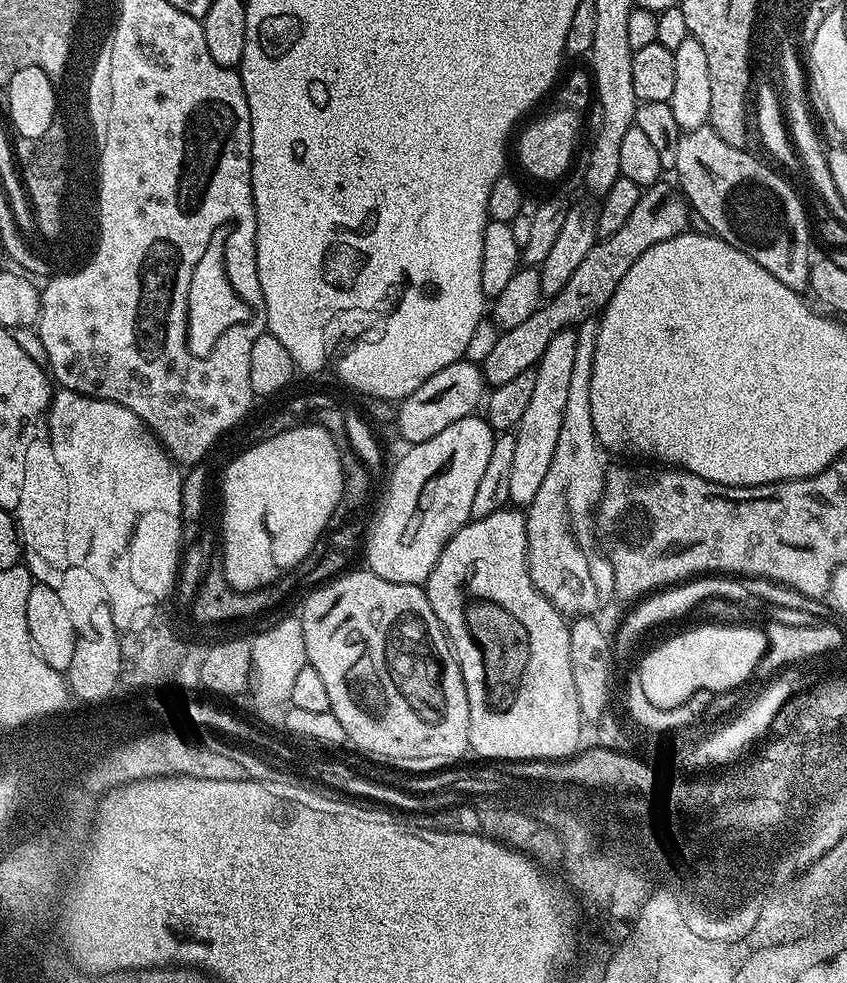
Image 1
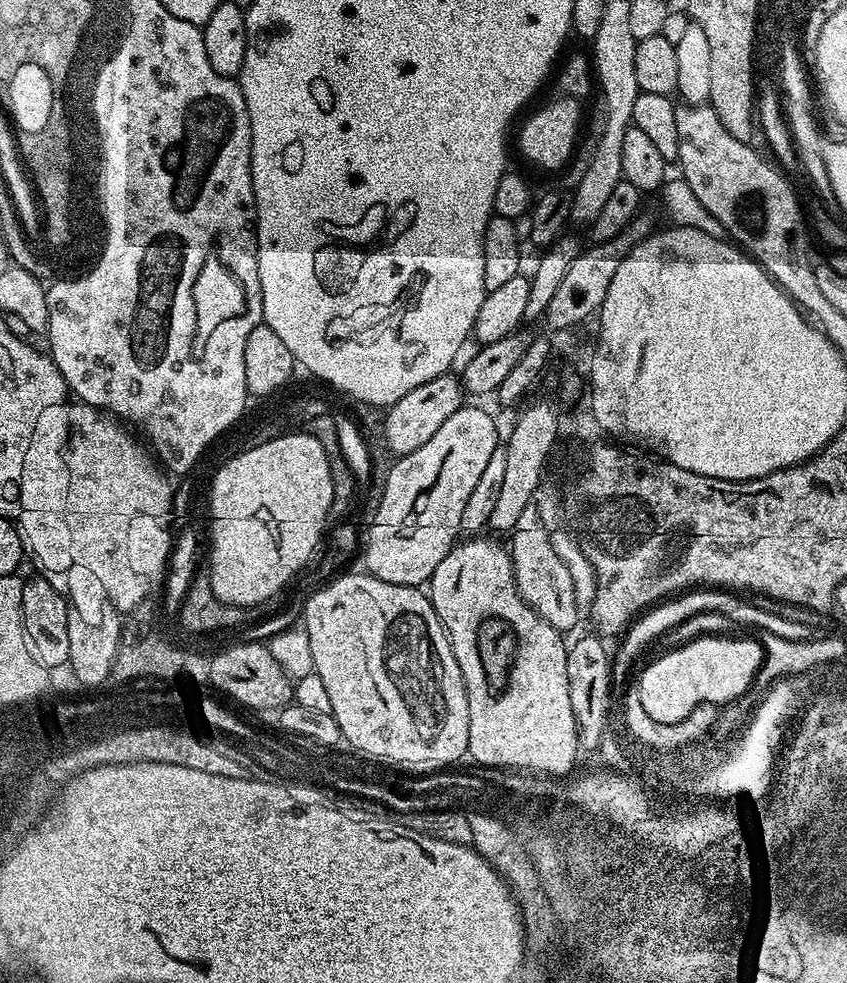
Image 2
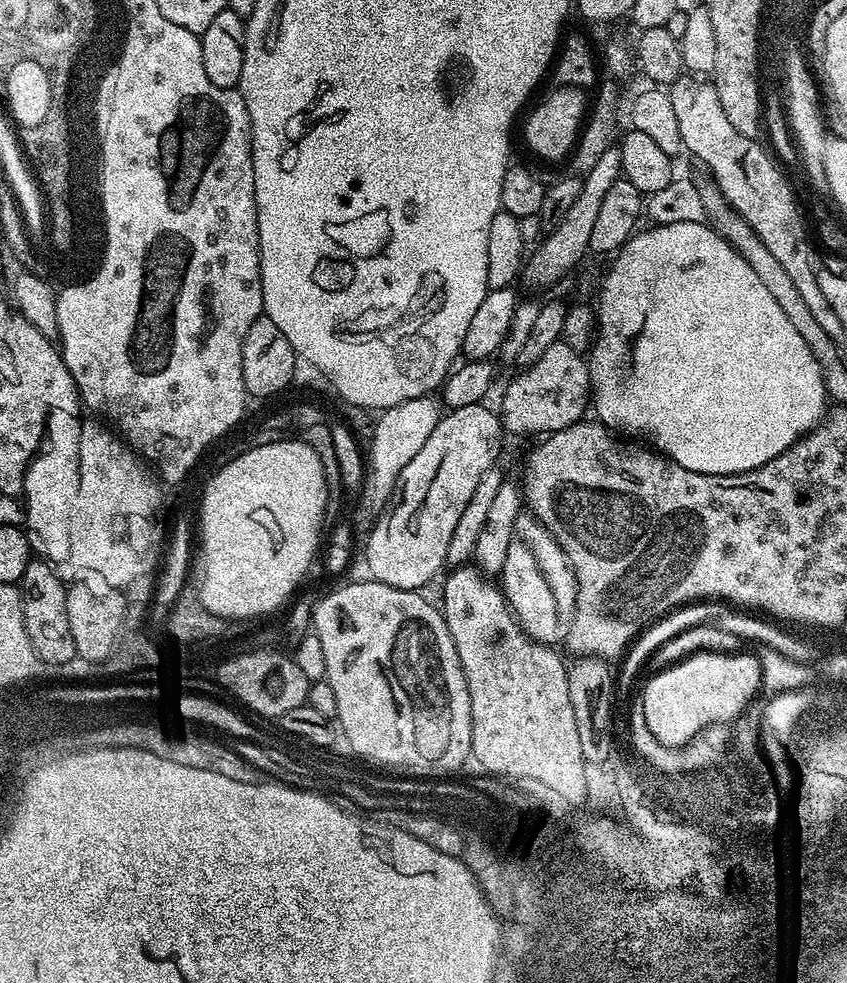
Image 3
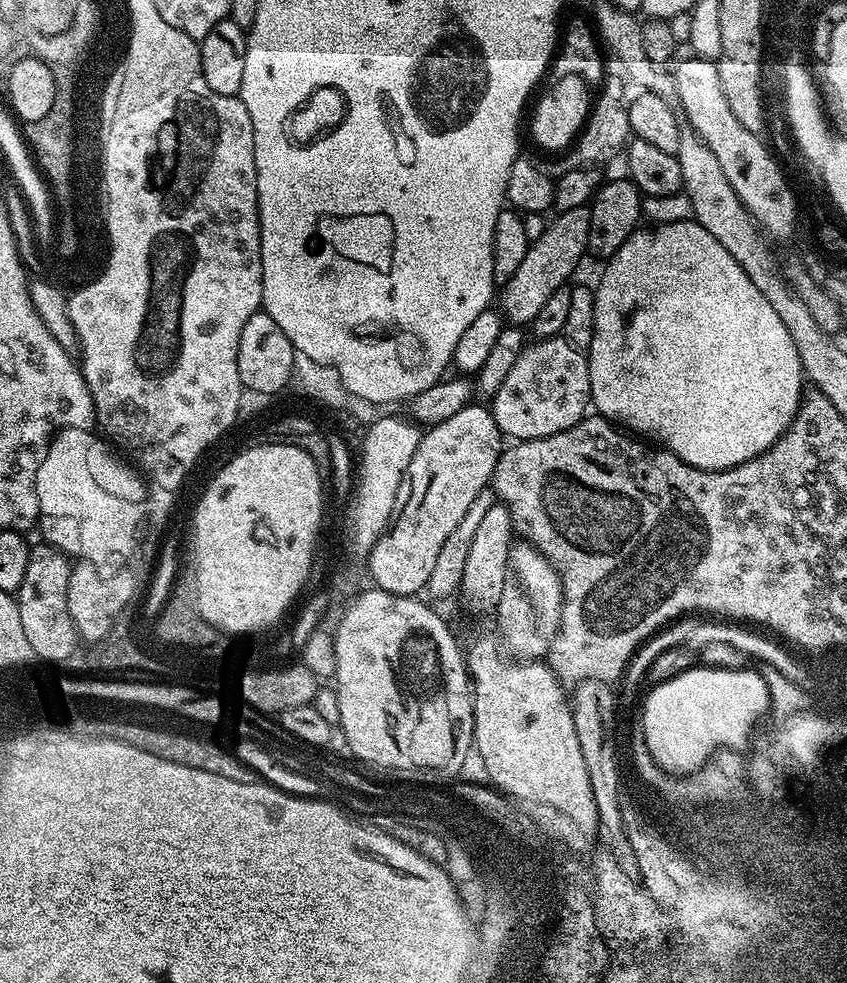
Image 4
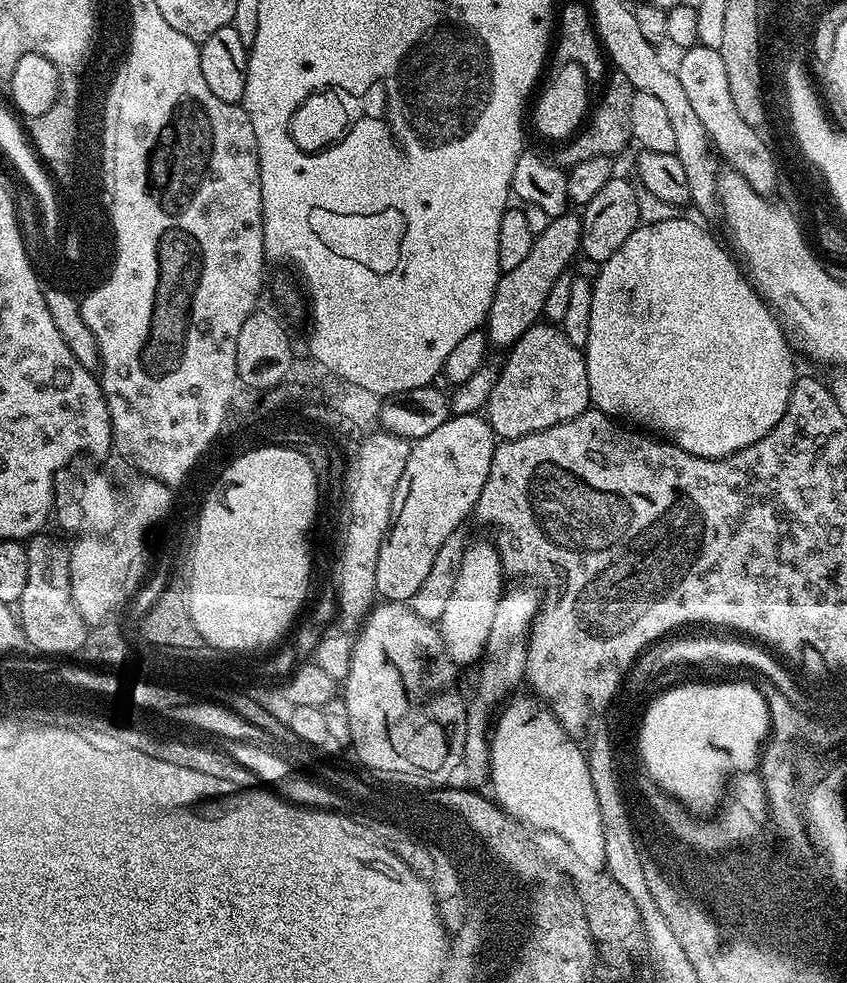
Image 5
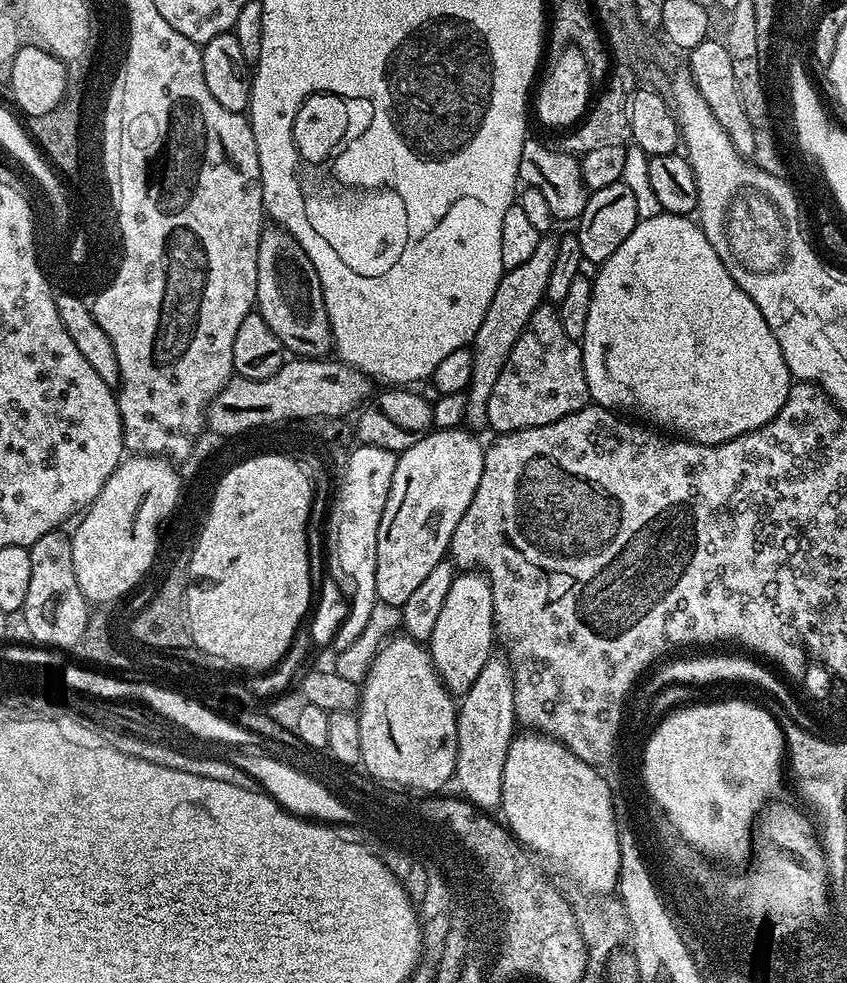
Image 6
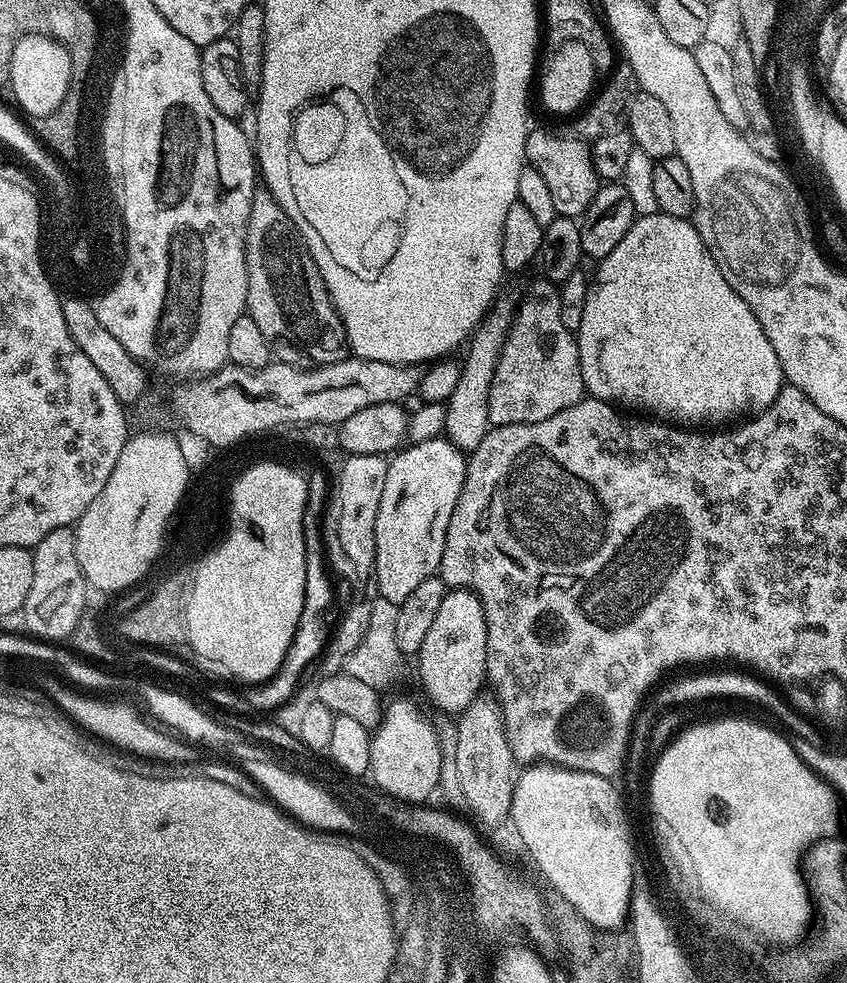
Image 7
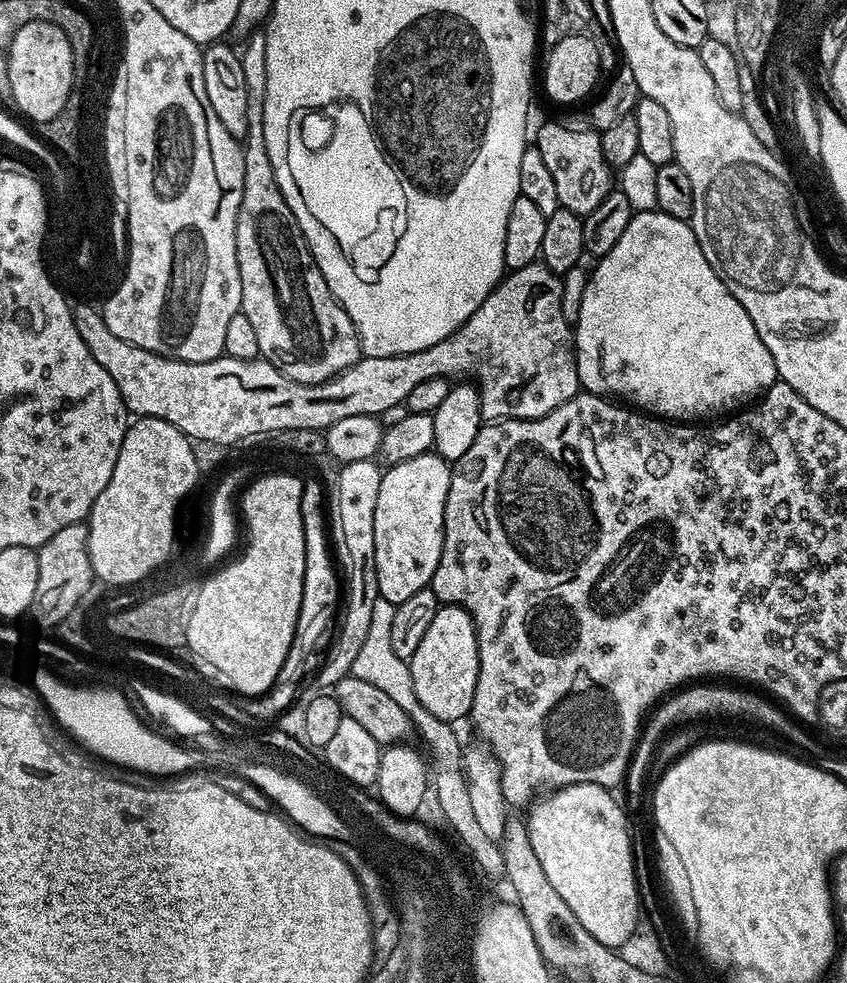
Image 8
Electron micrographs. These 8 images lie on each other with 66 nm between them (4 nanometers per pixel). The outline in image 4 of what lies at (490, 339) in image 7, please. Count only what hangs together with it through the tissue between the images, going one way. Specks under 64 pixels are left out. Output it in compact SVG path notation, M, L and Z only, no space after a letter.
M588 204L582 206L574 206L574 210L566 210L565 212L556 212L553 220L545 226L540 232L540 237L533 239L526 250L526 258L522 258L522 262L518 266L518 270L514 270L514 274L510 274L510 278L499 289L498 305L499 311L502 313L503 319L512 326L528 326L531 325L534 314L538 314L538 310L542 310L542 305L550 298L550 294L554 294L554 290L565 287L569 283L568 279L576 272L576 267L580 264L580 259L586 256L588 252L588 239L590 238L590 207Z

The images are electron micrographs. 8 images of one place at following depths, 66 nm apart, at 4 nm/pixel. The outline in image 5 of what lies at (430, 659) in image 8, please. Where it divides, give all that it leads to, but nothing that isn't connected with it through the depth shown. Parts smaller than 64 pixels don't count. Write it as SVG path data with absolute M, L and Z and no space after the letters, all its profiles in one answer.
M473 539L464 551L462 566L458 566L454 590L448 599L446 611L442 613L442 618L438 622L440 637L446 646L448 656L457 666L472 663L475 665L483 657L484 647L490 638L490 622L494 622L498 602L506 591L506 573L498 550L487 539L485 540Z

